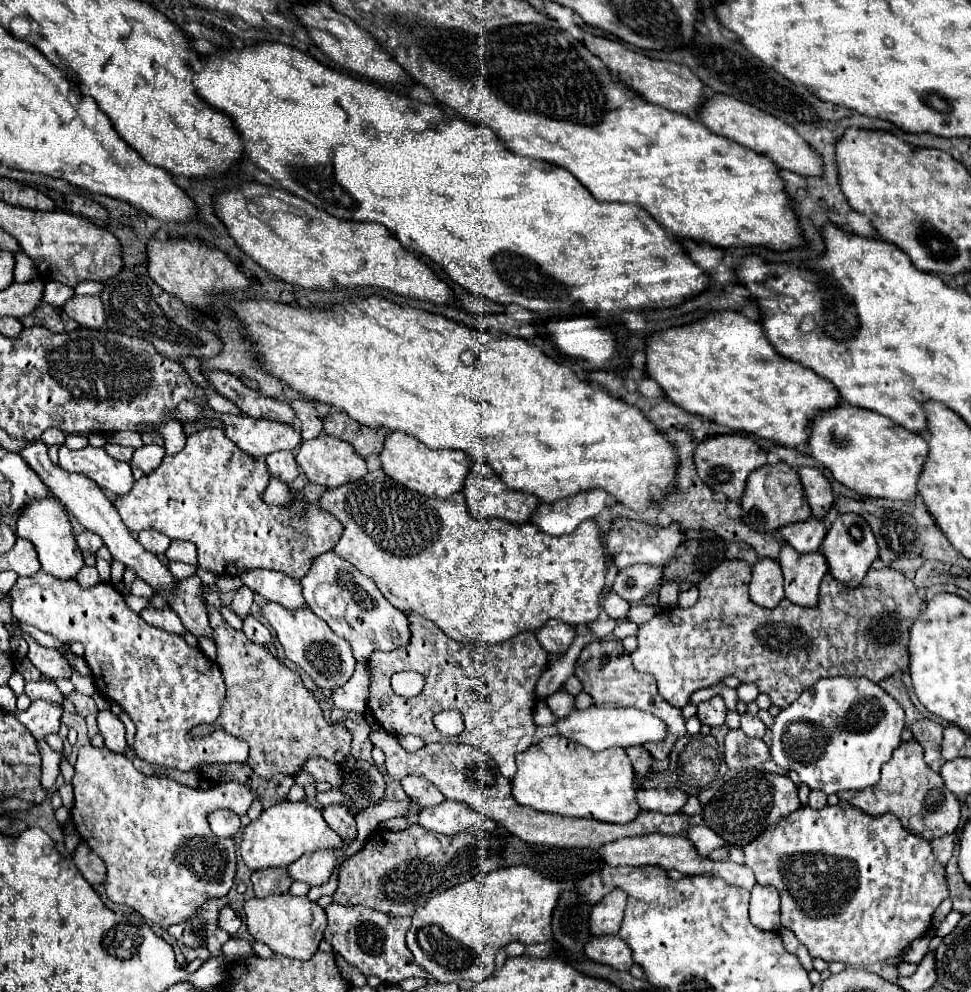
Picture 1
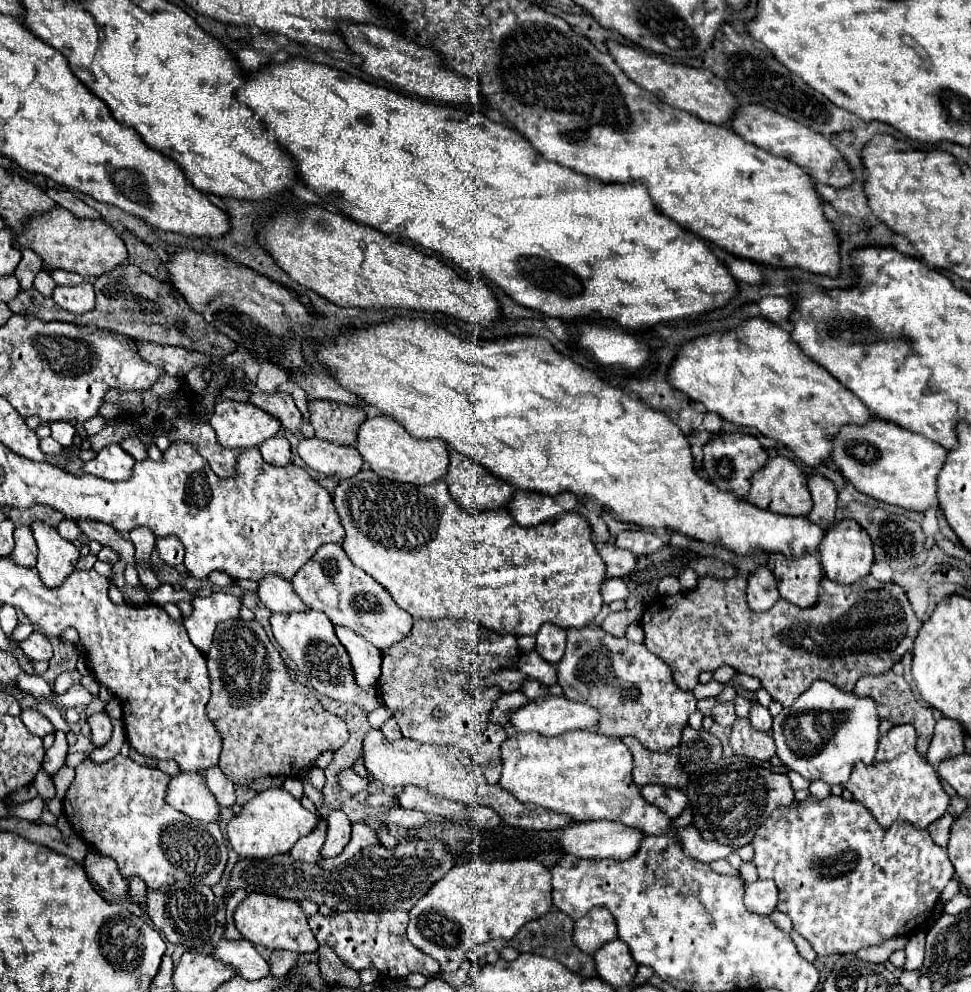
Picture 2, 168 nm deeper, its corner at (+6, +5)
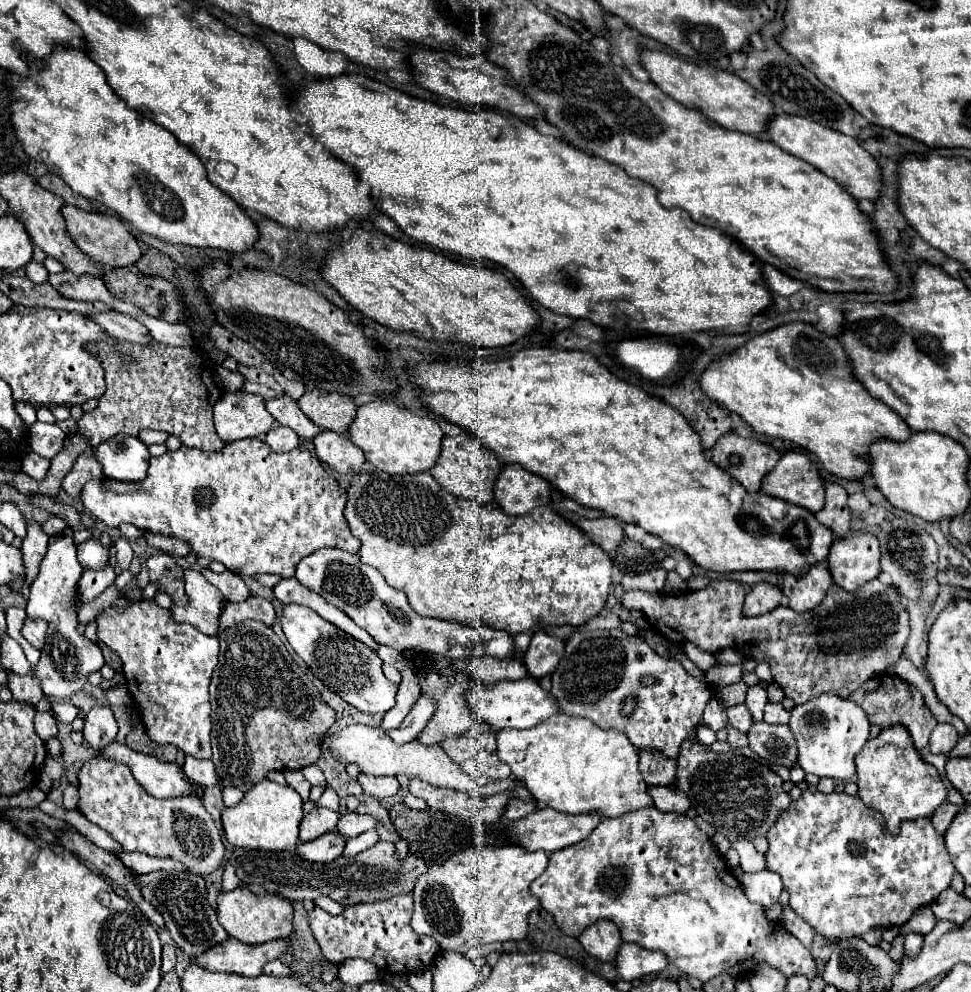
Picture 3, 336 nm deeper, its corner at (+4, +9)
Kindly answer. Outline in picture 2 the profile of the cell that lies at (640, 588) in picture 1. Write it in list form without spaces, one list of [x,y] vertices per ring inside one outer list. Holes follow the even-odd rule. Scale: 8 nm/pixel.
[[[603,543],[599,547],[599,555],[603,557],[603,561],[607,565],[607,575],[609,577],[625,577],[635,569],[637,557],[631,551],[621,549],[613,543]]]

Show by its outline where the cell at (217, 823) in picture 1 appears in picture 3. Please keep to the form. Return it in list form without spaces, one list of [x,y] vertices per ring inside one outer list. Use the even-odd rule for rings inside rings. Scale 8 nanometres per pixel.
[[[111,743],[103,749],[103,755],[115,761],[121,761],[131,767],[133,777],[149,791],[149,795],[157,799],[169,799],[169,797],[195,797],[203,801],[201,793],[195,791],[195,785],[183,775],[183,769],[175,763],[163,763],[155,757],[141,755],[137,751],[131,751],[127,745]]]

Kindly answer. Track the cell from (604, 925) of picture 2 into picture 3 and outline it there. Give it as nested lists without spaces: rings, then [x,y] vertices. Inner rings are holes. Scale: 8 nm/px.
[[[599,919],[597,923],[591,923],[583,931],[579,943],[589,955],[601,961],[613,961],[617,947],[621,945],[621,935],[617,931],[617,925],[613,925],[611,919]]]

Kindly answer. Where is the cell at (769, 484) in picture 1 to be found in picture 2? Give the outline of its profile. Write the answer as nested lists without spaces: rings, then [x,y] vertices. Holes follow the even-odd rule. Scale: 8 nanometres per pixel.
[[[789,457],[769,459],[767,465],[753,475],[751,483],[753,485],[751,485],[751,491],[747,495],[747,501],[751,505],[761,507],[761,509],[783,513],[783,515],[809,515],[809,511],[813,507],[813,499],[811,499],[811,493],[807,487],[807,475]]]

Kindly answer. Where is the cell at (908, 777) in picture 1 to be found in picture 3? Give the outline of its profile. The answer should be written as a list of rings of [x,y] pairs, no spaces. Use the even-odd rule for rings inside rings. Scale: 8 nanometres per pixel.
[[[901,725],[883,729],[877,739],[871,739],[863,747],[863,751],[855,757],[855,763],[859,797],[867,807],[877,809],[885,817],[891,833],[899,831],[901,821],[929,817],[941,803],[947,801],[947,789],[943,787],[937,769],[919,757],[913,747],[913,739],[909,739],[909,731]]]

